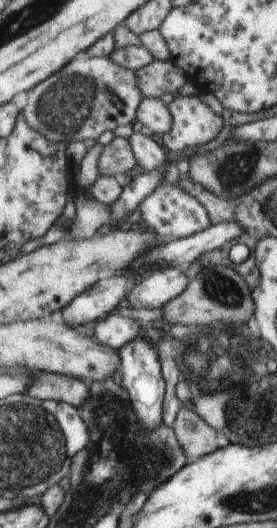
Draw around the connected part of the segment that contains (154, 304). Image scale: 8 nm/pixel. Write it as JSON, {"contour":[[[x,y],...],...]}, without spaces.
{"contour":[[[177,265],[160,268],[151,272],[130,290],[127,295],[133,309],[156,309],[166,306],[171,299],[186,291],[190,280]]]}

